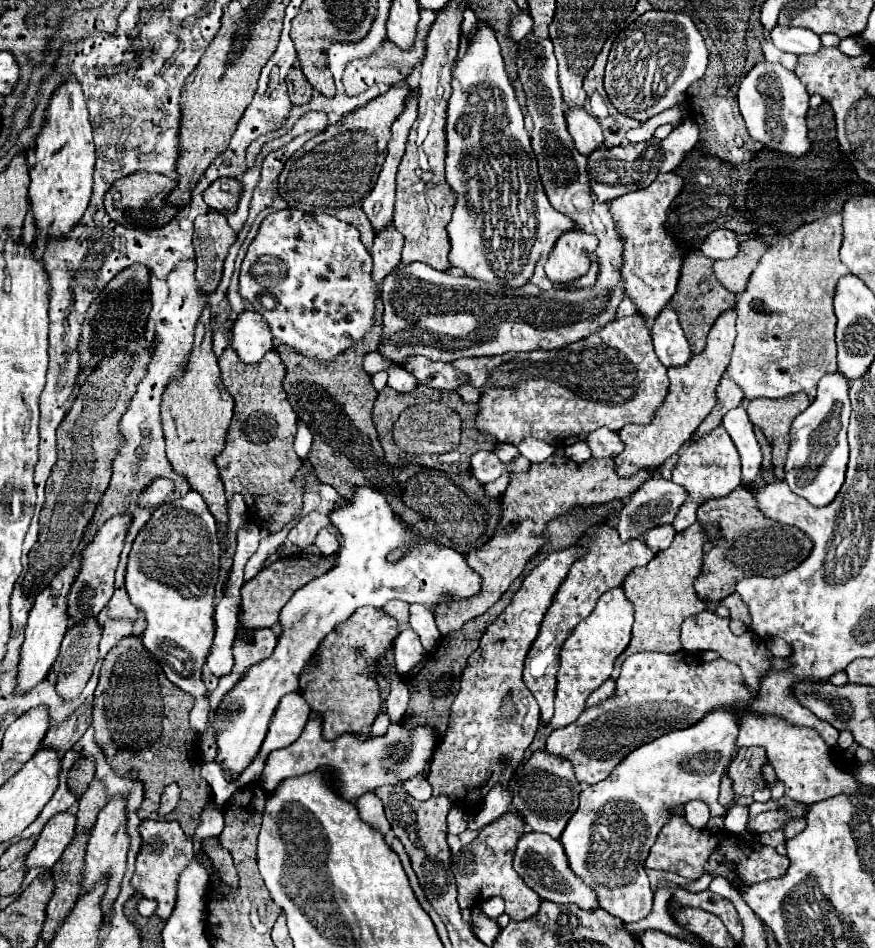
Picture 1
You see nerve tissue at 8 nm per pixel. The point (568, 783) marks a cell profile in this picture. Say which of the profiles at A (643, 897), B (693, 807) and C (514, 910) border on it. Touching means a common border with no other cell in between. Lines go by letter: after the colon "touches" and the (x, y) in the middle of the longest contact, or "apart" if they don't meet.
A: touches (573, 813)
B: apart
C: touches (521, 818)

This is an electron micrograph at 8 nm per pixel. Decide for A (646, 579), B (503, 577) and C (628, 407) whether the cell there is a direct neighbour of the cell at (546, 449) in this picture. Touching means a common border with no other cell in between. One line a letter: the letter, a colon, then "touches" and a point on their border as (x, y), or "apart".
A: apart
B: touches (544, 460)
C: touches (539, 440)

